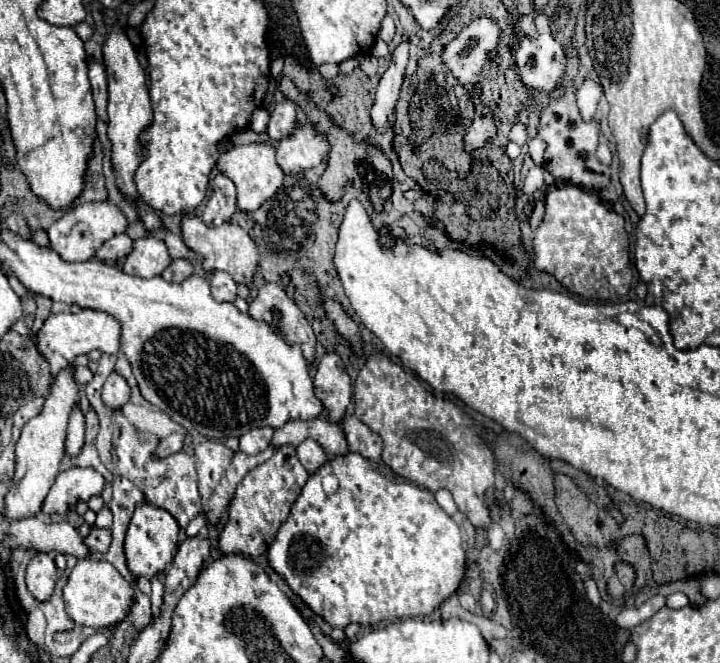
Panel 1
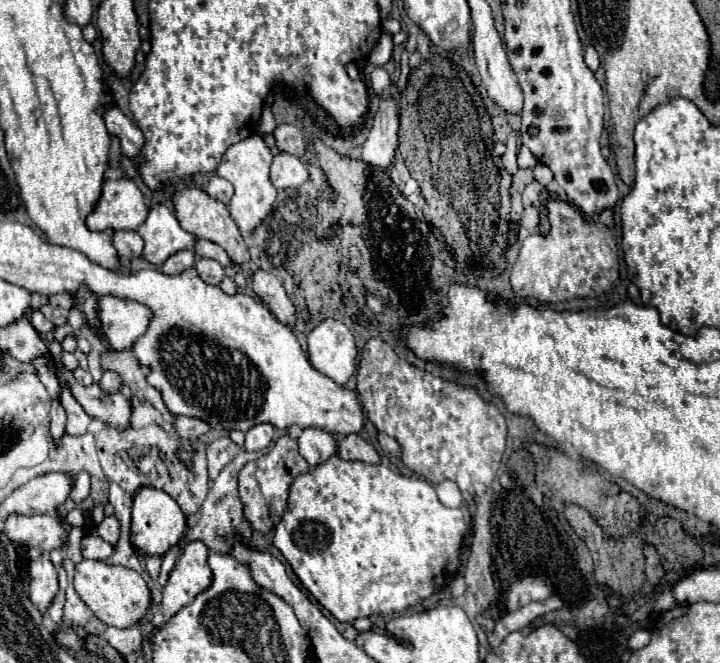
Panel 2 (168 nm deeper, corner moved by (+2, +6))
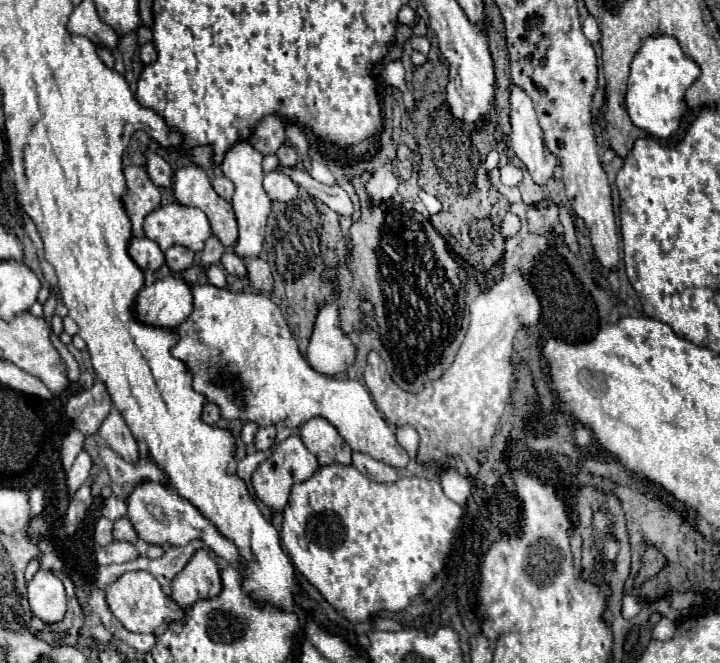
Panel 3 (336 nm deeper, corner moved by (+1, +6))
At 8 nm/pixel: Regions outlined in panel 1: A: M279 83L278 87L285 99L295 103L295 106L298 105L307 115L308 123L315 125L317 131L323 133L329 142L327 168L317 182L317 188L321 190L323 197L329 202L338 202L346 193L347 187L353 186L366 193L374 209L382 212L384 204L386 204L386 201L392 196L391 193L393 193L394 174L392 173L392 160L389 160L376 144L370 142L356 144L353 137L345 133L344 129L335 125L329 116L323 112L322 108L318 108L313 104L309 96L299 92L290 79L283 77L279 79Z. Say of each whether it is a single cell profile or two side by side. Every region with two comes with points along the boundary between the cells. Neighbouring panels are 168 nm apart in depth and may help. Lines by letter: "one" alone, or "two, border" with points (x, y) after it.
A: one

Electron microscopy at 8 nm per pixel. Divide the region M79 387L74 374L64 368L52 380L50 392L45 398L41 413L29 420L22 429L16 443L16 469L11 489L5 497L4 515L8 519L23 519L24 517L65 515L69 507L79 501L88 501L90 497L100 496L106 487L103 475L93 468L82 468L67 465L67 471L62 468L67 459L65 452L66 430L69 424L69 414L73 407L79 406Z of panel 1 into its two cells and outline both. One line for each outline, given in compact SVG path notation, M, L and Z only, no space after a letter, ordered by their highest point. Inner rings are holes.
M64 368L52 380L50 392L45 398L41 413L29 420L22 429L21 436L16 443L16 469L11 489L5 497L4 515L8 519L23 519L41 515L41 504L57 480L63 463L67 459L65 452L66 430L69 424L69 414L73 407L79 406L79 387L74 374Z
M67 465L60 470L57 480L41 504L41 515L65 515L69 507L79 501L88 501L90 497L100 496L106 487L103 475L93 468Z

